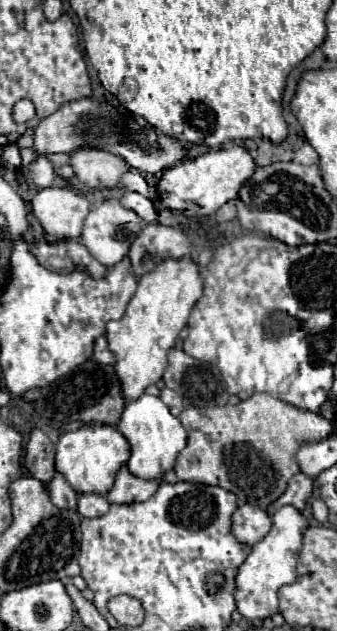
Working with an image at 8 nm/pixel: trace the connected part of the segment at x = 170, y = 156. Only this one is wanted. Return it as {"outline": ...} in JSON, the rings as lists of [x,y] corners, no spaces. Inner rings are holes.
{"outline":[[[90,98],[64,102],[54,114],[50,114],[48,118],[44,118],[38,124],[36,134],[34,134],[34,150],[38,154],[52,154],[52,152],[70,154],[76,146],[82,146],[82,144],[118,154],[134,168],[138,168],[142,172],[150,172],[150,174],[184,162],[184,148],[174,138],[168,138],[168,136],[156,132],[140,116],[132,116],[132,114],[120,116],[116,112],[116,120],[114,120],[112,110],[104,108],[102,104],[98,104]]]}

